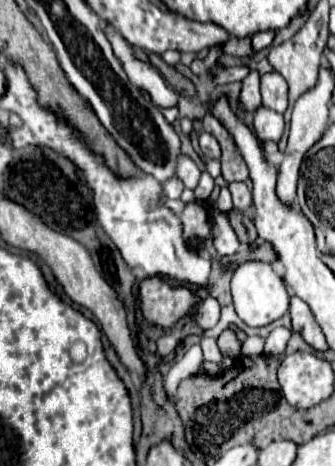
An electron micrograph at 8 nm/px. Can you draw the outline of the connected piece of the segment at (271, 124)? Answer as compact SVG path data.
M260 106L254 112L254 132L260 140L272 140L278 142L284 132L284 118L278 112L272 112L270 108Z

